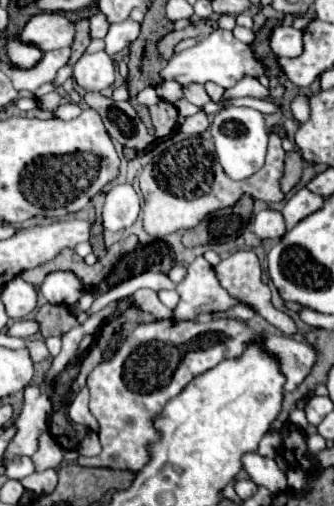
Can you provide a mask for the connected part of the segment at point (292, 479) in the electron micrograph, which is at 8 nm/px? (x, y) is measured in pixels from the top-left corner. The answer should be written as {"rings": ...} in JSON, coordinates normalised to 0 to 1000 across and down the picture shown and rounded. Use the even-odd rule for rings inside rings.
{"rings":[[[868,927],[856,935],[859,958],[877,968],[901,968],[916,958],[916,937],[895,929]]]}

